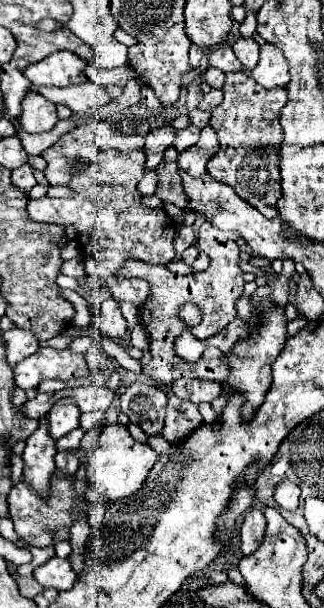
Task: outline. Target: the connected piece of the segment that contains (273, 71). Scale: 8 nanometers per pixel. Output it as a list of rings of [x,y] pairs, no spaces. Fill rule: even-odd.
[[[264,44],[260,46],[260,60],[256,68],[250,72],[252,78],[264,86],[264,88],[276,88],[276,86],[286,86],[290,76],[288,76],[288,64],[282,56],[282,52],[274,44]]]

